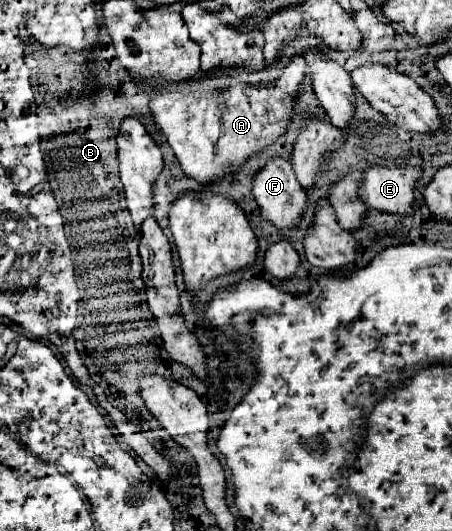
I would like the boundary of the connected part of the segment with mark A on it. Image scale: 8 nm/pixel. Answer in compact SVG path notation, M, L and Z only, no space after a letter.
M294 55L282 69L282 75L264 85L240 83L232 75L226 75L230 79L226 89L200 91L198 79L172 83L170 91L152 93L150 113L154 125L166 135L168 145L174 149L184 173L200 185L208 185L226 173L234 173L244 159L284 135L292 99L300 91L304 73L304 61Z

